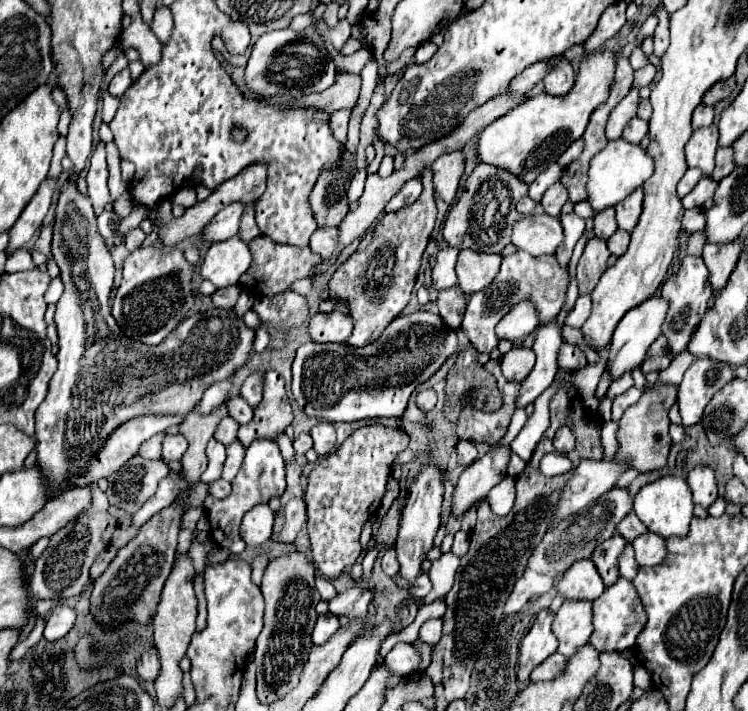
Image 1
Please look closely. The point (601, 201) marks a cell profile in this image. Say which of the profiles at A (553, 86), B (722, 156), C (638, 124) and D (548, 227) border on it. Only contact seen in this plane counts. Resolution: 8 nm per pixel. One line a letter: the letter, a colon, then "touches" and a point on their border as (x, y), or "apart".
A: apart
B: apart
C: touches (629, 141)
D: apart

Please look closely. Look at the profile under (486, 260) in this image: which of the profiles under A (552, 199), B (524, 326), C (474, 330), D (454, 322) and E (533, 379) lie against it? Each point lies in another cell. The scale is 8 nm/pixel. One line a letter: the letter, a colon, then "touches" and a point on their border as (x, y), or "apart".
A: apart
B: apart
C: touches (490, 281)
D: touches (462, 291)
E: apart

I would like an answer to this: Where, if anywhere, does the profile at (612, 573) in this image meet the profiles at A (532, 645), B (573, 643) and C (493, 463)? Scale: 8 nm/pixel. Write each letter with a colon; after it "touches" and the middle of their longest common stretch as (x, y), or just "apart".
A: apart
B: apart
C: apart

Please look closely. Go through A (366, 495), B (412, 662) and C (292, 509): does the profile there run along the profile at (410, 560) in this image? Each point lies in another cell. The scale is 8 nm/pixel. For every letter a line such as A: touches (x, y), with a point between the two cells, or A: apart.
A: apart
B: apart
C: apart

